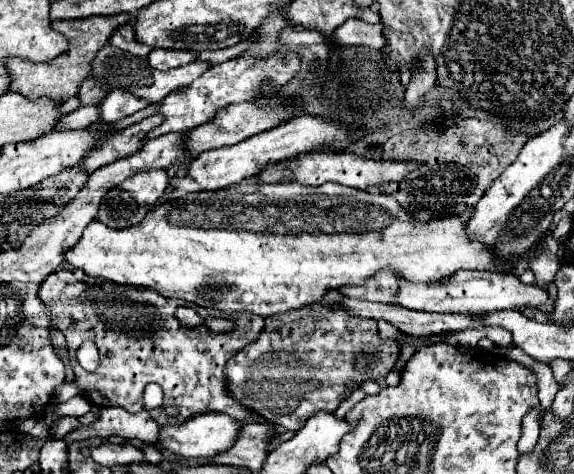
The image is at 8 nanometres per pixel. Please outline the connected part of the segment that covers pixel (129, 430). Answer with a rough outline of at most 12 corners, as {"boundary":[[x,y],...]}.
{"boundary":[[105,407],[93,425],[81,425],[67,443],[123,437],[155,443],[159,425],[147,411]]}

